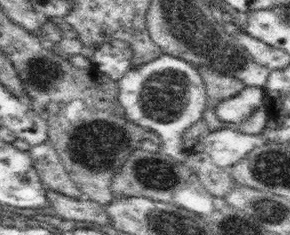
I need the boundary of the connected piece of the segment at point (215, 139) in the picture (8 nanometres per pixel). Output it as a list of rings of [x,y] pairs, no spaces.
[[[221,127],[217,132],[205,136],[205,152],[213,159],[213,163],[223,168],[231,168],[243,160],[255,147],[264,145],[266,136],[262,133],[258,135],[243,134],[230,128]]]

